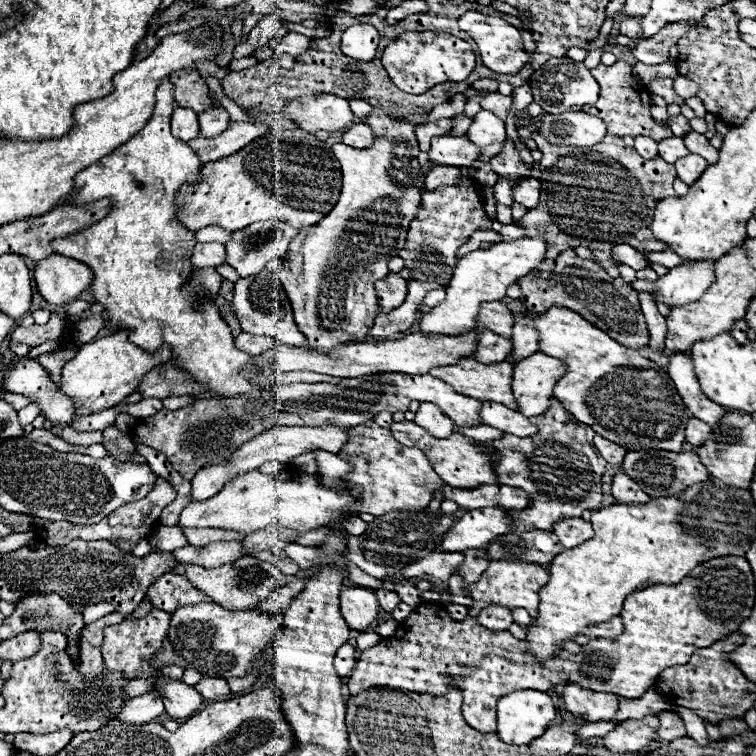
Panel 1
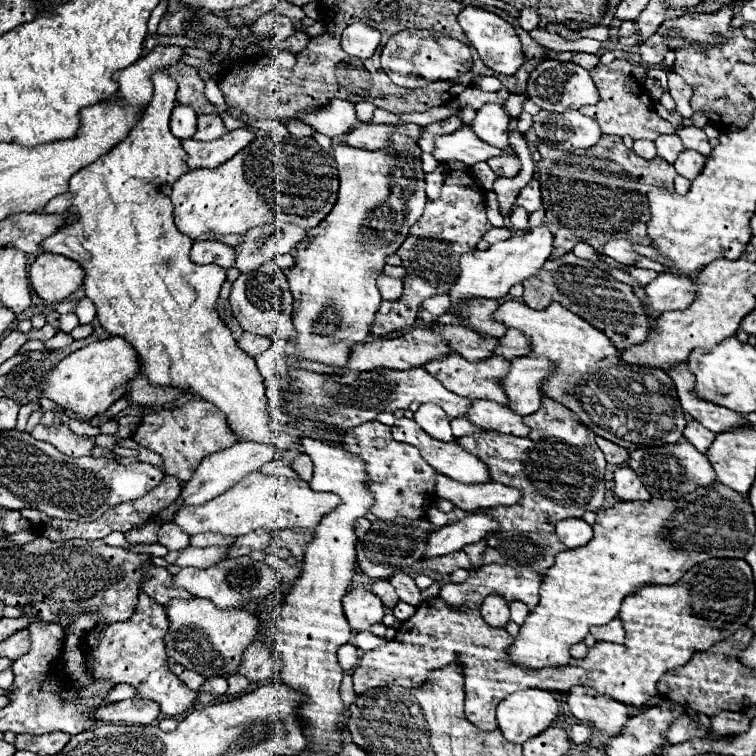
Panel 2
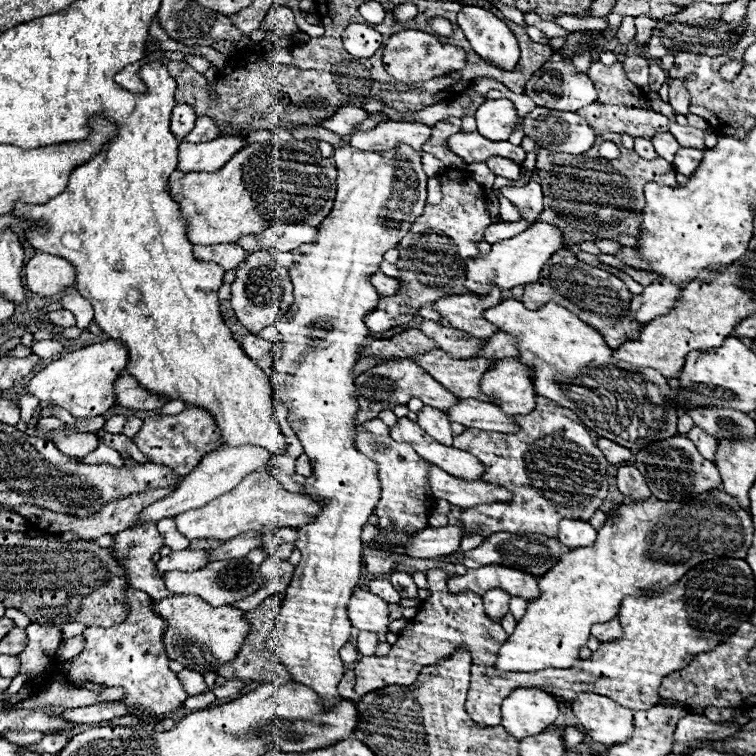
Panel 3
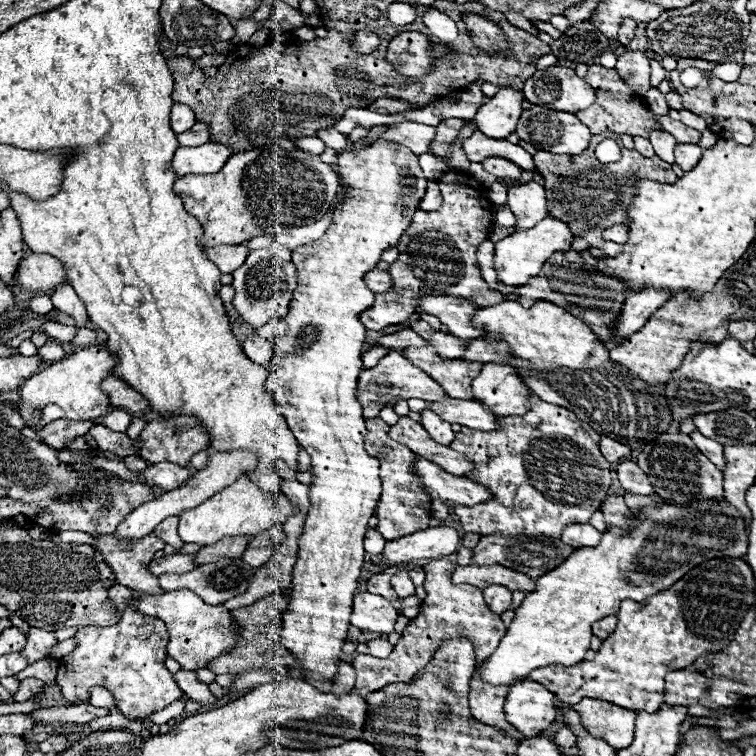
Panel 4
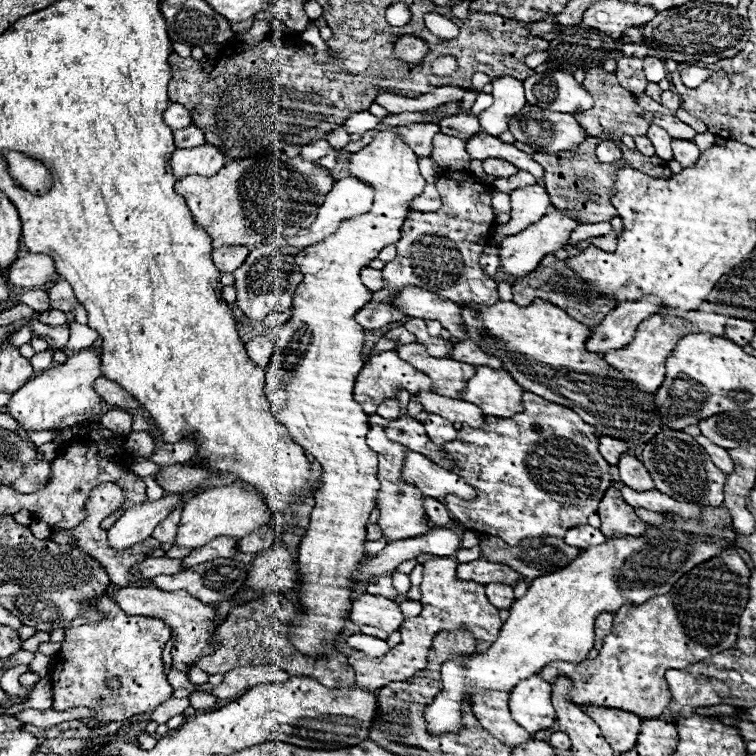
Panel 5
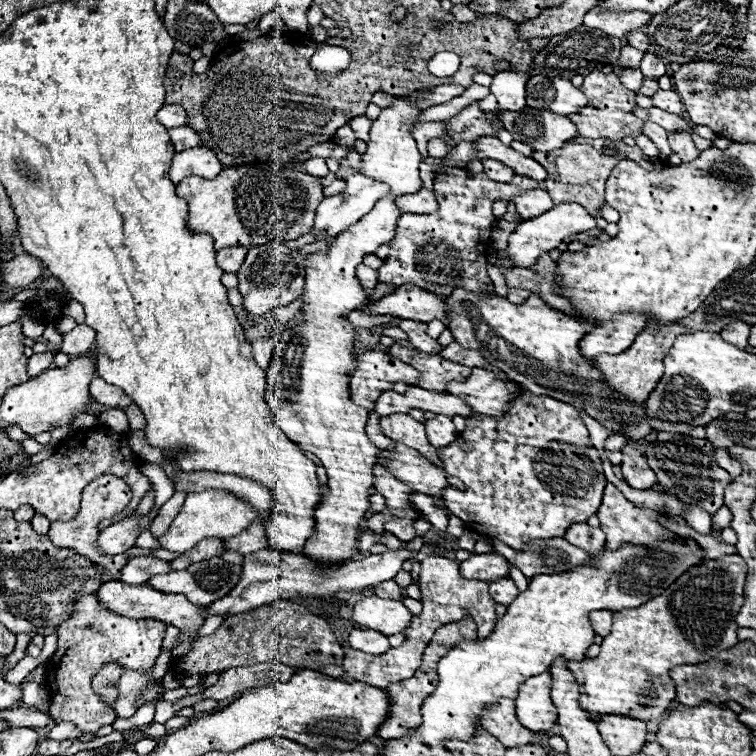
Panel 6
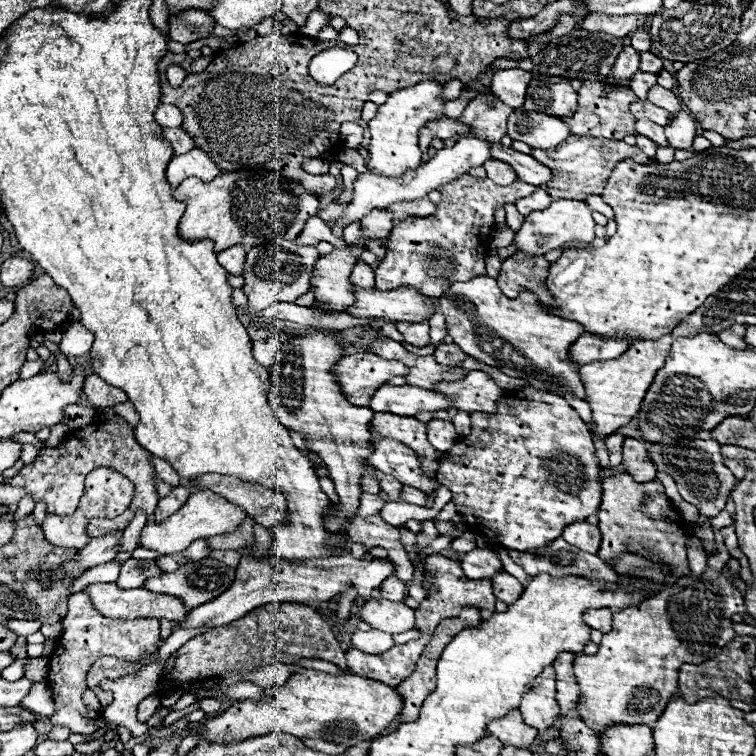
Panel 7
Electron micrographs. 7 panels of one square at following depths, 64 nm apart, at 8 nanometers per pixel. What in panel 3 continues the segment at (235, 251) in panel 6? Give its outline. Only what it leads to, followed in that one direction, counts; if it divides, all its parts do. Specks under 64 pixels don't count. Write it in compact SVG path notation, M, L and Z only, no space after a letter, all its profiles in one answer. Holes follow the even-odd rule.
M224 244L224 246L194 246L194 256L198 260L208 260L208 262L216 262L218 266L222 266L226 272L228 270L236 270L240 266L240 262L244 262L246 258L246 250L238 244Z

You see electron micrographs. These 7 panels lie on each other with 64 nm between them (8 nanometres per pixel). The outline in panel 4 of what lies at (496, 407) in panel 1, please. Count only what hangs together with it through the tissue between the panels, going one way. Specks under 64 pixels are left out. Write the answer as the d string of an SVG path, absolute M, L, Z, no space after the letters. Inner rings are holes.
M444 398L444 402L428 402L432 412L440 414L450 424L470 426L472 430L496 430L496 416L482 404L472 400L456 400Z

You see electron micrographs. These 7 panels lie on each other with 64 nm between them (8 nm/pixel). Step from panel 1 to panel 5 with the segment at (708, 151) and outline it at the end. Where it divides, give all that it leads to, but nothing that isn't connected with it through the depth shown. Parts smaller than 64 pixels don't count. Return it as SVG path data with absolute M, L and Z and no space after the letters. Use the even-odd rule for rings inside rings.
M646 112L644 118L650 122L650 124L656 124L656 126L662 126L672 138L682 138L682 140L694 140L696 132L684 124L678 116L668 116L668 114L662 114L662 112Z

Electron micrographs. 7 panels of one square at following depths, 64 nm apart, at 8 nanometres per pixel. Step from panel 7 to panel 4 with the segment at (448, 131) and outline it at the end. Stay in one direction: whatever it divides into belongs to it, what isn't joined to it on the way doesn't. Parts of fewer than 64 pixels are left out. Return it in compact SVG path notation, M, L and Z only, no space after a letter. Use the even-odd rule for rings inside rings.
M402 122L402 124L388 126L380 138L404 144L414 154L420 156L420 154L430 152L430 142L434 140L434 134L436 134L434 126L426 126L426 124L418 124L418 122Z

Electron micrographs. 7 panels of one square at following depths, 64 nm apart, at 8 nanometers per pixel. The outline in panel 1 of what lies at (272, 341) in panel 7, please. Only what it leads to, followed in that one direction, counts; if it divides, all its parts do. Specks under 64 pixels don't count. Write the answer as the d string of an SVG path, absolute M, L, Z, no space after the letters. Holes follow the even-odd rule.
M242 332L236 338L236 348L248 352L250 356L264 354L272 344L274 344L274 340L270 336L252 336L252 334L246 334L246 332Z

